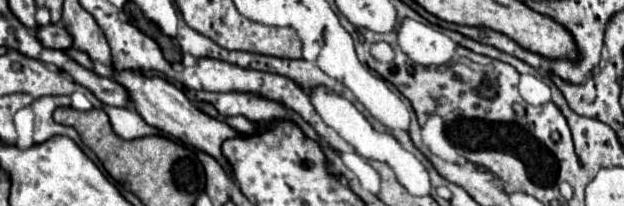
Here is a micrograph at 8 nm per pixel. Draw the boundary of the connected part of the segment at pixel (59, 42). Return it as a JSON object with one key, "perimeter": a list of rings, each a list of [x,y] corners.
{"perimeter":[[[49,24],[49,26],[39,26],[37,28],[37,40],[45,46],[45,48],[53,48],[53,50],[67,50],[71,48],[71,36],[65,28]]]}

